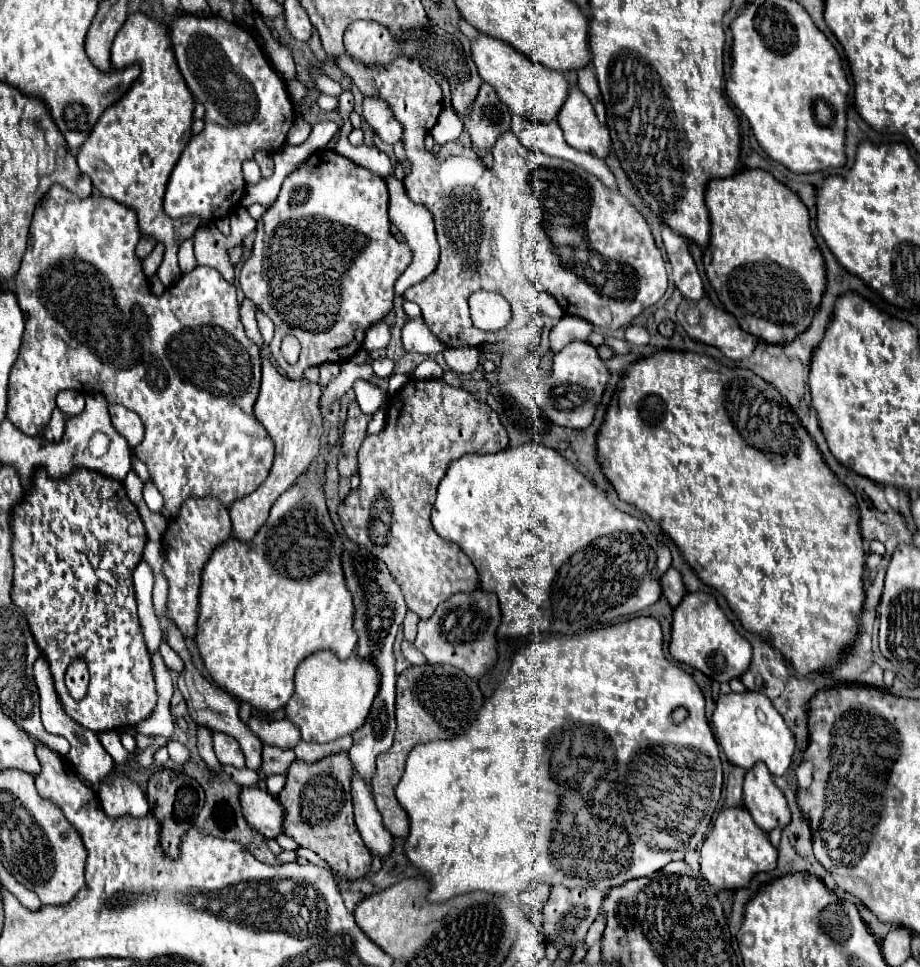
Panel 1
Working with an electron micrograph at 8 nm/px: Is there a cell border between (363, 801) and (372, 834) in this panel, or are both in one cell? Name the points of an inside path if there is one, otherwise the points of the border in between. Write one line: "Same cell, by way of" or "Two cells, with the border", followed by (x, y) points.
Same cell, by way of (369, 833)

